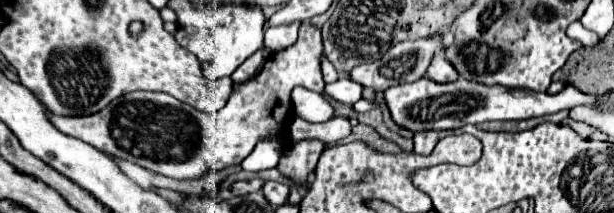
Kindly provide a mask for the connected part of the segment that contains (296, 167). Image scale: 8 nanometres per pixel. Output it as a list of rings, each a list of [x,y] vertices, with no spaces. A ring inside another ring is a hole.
[[[301,22],[297,42],[275,52],[255,78],[235,84],[229,102],[217,114],[199,112],[165,92],[129,92],[91,116],[57,116],[47,110],[47,118],[67,136],[75,136],[105,154],[125,158],[177,180],[193,180],[211,170],[235,166],[251,154],[261,140],[275,140],[281,144],[277,170],[299,188],[305,188],[325,144],[321,140],[293,142],[287,132],[287,122],[293,114],[291,90],[295,86],[303,86],[313,92],[325,90],[321,56],[323,46],[319,28],[309,22]]]

